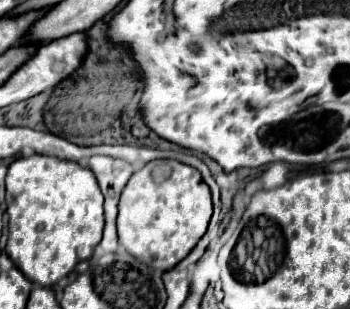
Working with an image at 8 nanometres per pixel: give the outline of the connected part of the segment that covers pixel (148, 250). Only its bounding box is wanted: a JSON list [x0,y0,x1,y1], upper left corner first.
[118,159,212,270]

